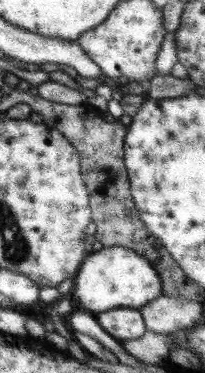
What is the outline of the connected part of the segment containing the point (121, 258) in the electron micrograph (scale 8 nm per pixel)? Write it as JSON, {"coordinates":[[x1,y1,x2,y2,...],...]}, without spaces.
{"coordinates":[[103,247,100,251,93,251,83,262,79,274,75,275,73,285,70,297,93,315,118,308,139,310,163,295,162,279,154,264,126,247]]}

